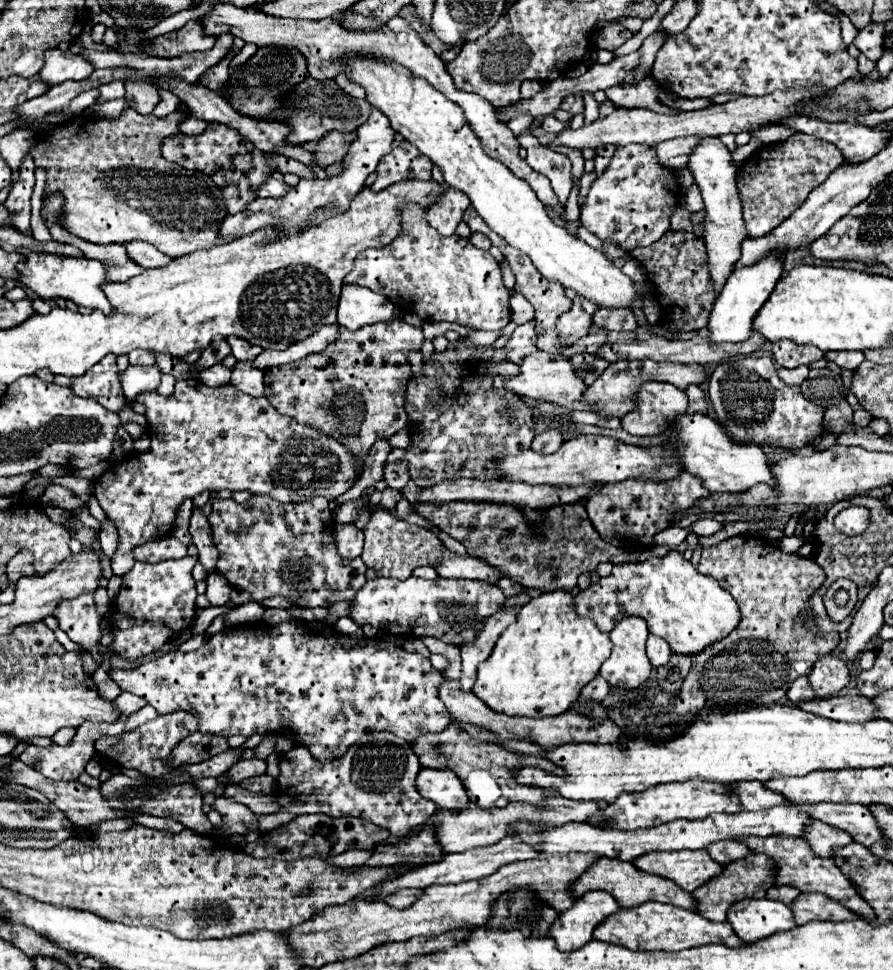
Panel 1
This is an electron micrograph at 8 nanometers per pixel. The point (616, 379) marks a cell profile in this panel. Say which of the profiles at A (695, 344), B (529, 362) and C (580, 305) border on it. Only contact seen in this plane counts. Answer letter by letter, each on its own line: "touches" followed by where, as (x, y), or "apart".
A: touches (658, 361)
B: touches (580, 397)
C: apart

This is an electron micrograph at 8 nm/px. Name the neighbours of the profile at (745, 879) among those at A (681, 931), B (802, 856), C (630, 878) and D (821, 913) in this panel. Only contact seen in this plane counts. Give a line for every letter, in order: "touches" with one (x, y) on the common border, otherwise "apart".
A: touches (707, 917)
B: touches (772, 862)
C: touches (695, 899)
D: apart

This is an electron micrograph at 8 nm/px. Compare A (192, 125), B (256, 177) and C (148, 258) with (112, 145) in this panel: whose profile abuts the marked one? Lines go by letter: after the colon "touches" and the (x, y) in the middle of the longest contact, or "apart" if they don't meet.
A: touches (182, 122)
B: touches (194, 168)
C: touches (152, 246)

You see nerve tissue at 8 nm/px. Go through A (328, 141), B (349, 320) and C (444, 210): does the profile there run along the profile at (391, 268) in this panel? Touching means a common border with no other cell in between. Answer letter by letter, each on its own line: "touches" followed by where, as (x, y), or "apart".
A: apart
B: touches (373, 291)
C: touches (434, 227)

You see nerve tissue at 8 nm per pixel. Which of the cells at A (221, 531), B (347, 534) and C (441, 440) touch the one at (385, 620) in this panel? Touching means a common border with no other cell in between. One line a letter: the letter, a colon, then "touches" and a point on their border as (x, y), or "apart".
A: touches (357, 591)
B: apart
C: apart

